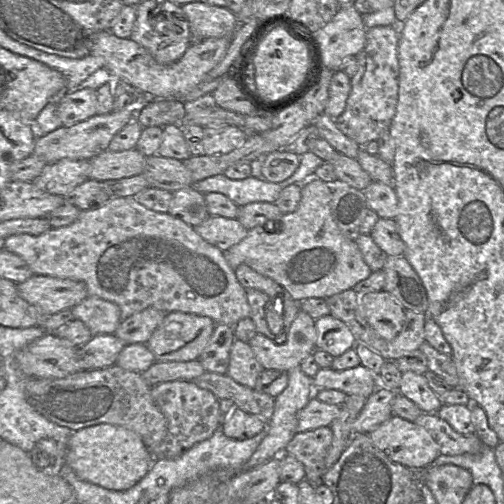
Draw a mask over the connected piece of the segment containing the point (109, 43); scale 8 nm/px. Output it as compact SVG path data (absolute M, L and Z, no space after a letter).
M104 30L92 35L90 54L104 59L104 67L113 80L126 81L143 95L152 95L156 99L181 100L181 97L196 87L221 61L230 42L231 37L221 37L191 43L179 60L163 65L158 63L144 47L130 38L119 38L110 30Z

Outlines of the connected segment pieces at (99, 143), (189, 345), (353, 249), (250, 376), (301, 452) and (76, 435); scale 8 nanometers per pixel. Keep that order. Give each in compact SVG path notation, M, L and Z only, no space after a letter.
M133 102L121 110L113 110L108 114L96 114L72 126L66 127L61 125L54 131L37 137L31 155L38 157L47 164L57 162L61 159L90 160L106 150L113 136L125 125L132 120L136 120L136 114L141 108L142 103Z
M180 311L170 312L146 345L157 362L197 360L215 327L216 323L210 317Z
M317 178L304 182L298 208L265 228L256 226L248 230L238 244L224 252L229 265L233 269L241 264L249 266L274 280L297 302L308 298L327 299L353 289L368 278L372 270L364 261L356 241L347 238L333 219L333 187Z
M235 339L226 374L237 383L253 389L263 370L249 342Z
M330 427L297 432L287 444L284 453L295 457L303 464L306 481L318 484L326 472L326 456L332 438Z
M96 424L73 431L67 445L66 464L82 480L108 490L126 491L150 470L155 457L133 431L113 424Z

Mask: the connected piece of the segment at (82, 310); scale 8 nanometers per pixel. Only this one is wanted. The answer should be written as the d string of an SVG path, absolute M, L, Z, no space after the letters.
M89 296L72 308L73 319L82 321L93 333L114 334L122 321L120 307L111 301Z

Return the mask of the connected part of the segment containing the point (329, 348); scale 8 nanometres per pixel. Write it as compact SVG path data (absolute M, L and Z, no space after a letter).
M331 314L315 320L317 340L316 348L338 357L354 349L357 339L349 327Z

